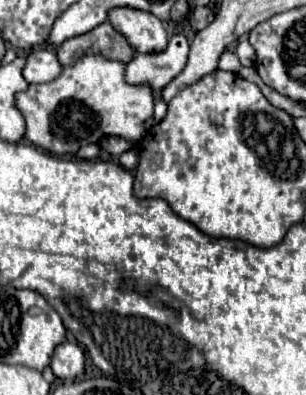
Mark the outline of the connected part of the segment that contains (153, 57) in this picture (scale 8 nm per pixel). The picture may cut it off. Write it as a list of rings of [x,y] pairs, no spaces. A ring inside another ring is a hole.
[[[176,32],[164,52],[136,54],[126,68],[126,80],[130,84],[152,84],[154,90],[162,90],[172,78],[186,66],[190,44],[182,32]]]

